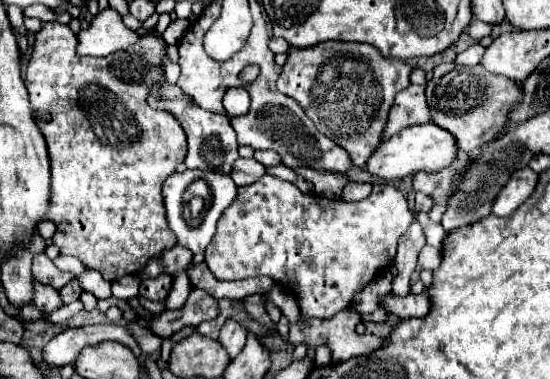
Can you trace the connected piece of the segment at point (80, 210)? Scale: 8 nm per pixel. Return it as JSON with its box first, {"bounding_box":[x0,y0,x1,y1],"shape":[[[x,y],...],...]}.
{"bounding_box":[25,22,187,282],"shape":[[[57,22],[43,24],[43,28],[35,34],[35,44],[33,44],[33,52],[31,52],[27,74],[25,74],[25,86],[29,90],[29,100],[31,100],[31,106],[35,110],[33,112],[35,122],[41,128],[41,132],[47,140],[47,150],[49,150],[51,206],[49,206],[47,218],[53,220],[57,226],[57,232],[53,236],[53,244],[59,248],[59,252],[63,256],[79,258],[85,266],[101,272],[105,280],[113,282],[121,276],[137,274],[141,270],[141,264],[145,264],[149,258],[157,258],[163,250],[169,250],[175,246],[175,238],[165,222],[165,208],[161,202],[161,184],[185,160],[187,142],[185,142],[185,132],[181,130],[181,126],[177,126],[177,122],[173,122],[173,118],[169,118],[169,114],[153,110],[145,104],[145,98],[149,92],[149,78],[153,78],[153,74],[149,74],[145,70],[145,66],[141,66],[141,60],[129,58],[129,54],[125,54],[125,52],[117,52],[111,58],[79,58],[75,54],[75,46],[77,46],[75,32],[67,24],[57,24]]]}

